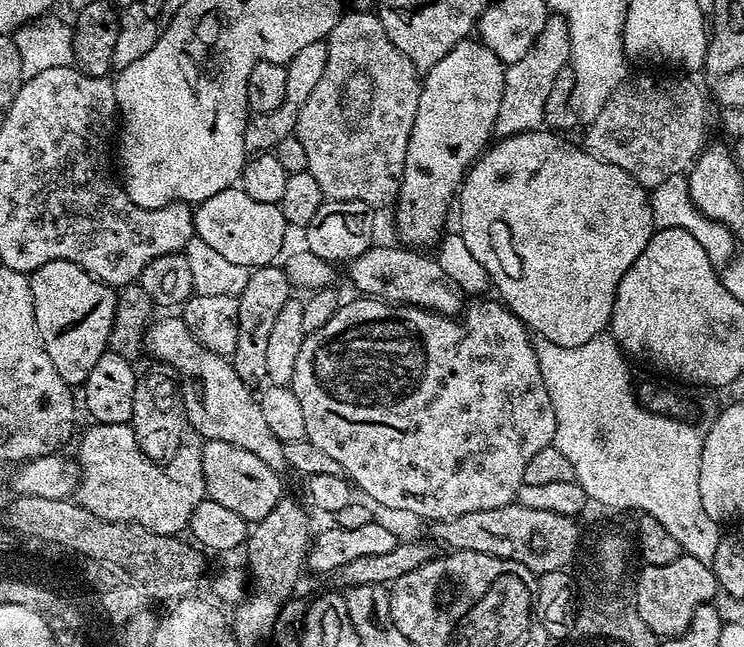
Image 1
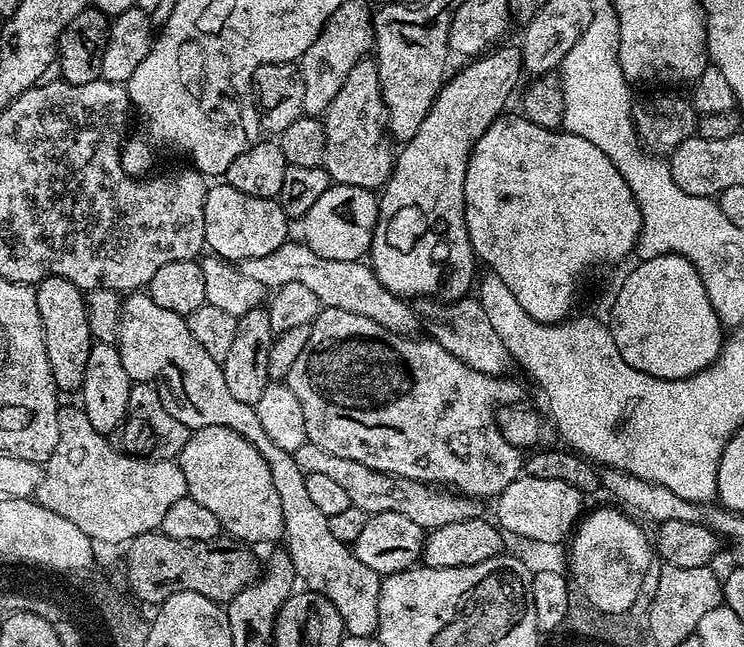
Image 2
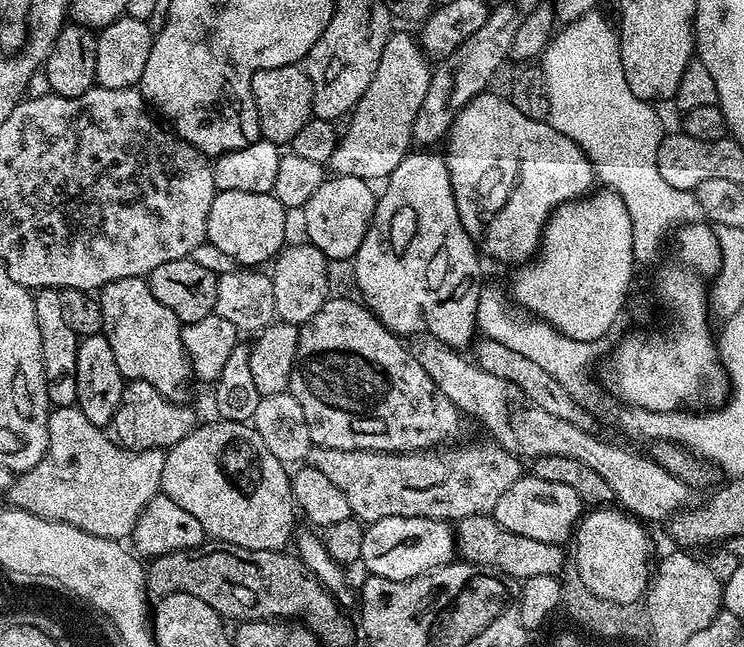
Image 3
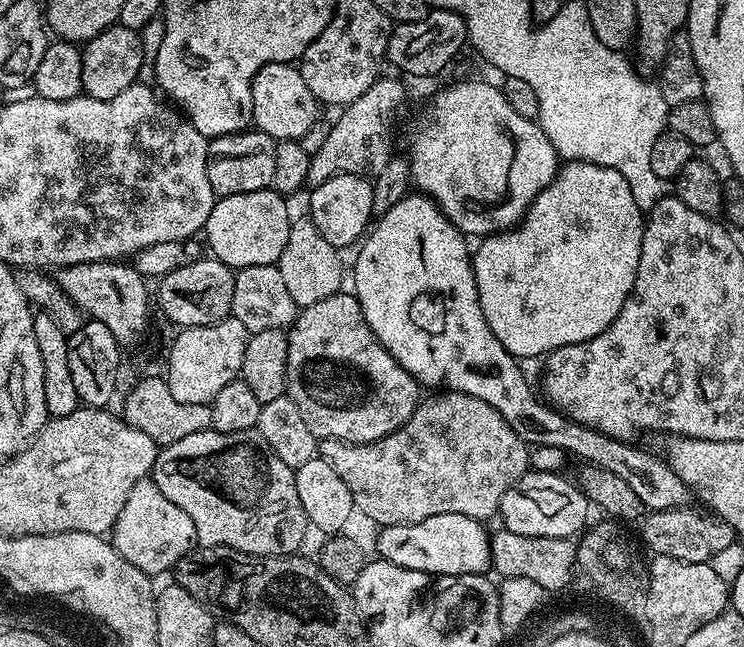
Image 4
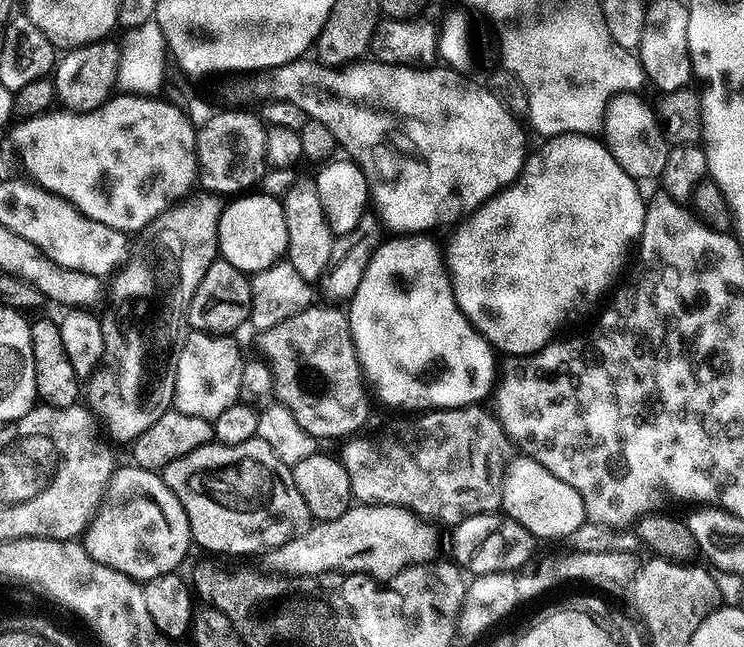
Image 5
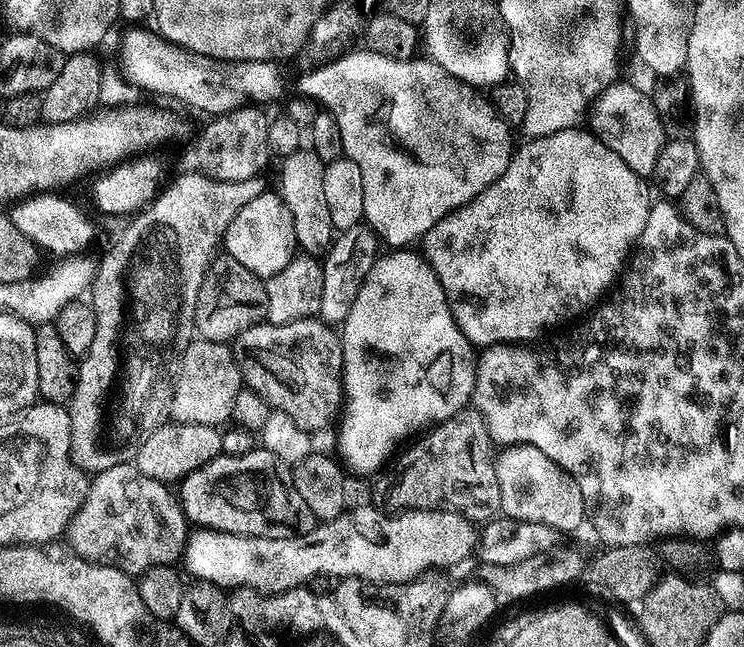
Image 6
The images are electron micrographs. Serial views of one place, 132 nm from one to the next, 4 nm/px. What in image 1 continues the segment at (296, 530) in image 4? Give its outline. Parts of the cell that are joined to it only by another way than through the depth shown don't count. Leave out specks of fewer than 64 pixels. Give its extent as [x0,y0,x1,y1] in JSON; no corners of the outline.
[200,440,282,522]

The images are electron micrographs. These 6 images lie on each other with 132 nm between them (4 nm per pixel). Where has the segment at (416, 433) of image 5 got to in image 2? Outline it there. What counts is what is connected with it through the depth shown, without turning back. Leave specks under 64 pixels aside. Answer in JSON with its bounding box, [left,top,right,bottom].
[292,444,481,530]

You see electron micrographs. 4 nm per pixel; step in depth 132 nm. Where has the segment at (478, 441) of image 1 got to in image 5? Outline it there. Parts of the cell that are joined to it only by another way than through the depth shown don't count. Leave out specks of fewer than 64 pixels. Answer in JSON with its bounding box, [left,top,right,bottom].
[258,303,372,441]

